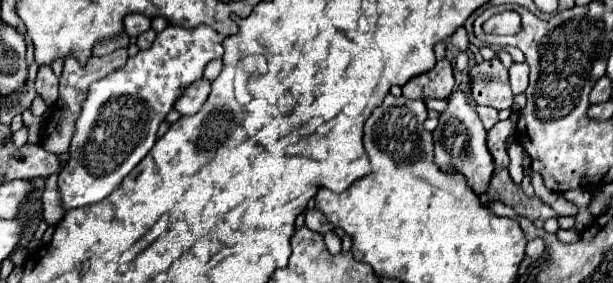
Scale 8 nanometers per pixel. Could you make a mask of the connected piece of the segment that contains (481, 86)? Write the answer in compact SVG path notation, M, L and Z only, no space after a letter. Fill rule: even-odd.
M499 57L475 63L469 69L471 95L477 105L493 109L509 109L513 105L513 91L509 87L509 73Z

